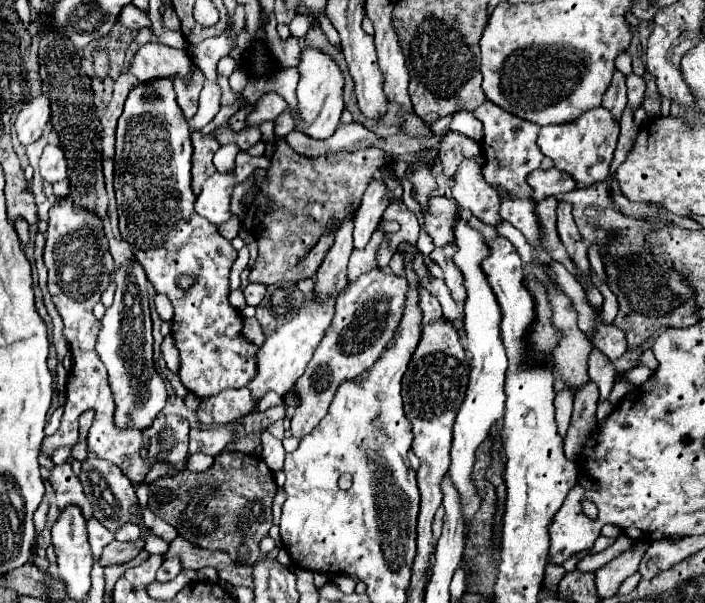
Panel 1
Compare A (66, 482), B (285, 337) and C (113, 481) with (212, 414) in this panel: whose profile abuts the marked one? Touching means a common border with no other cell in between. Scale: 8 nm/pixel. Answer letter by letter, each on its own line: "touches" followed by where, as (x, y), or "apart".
A: apart
B: touches (252, 394)
C: apart

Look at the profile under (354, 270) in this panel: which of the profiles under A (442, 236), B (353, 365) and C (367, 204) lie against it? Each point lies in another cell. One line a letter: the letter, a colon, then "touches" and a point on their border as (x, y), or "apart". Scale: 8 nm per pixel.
A: apart
B: touches (363, 273)
C: touches (369, 239)

